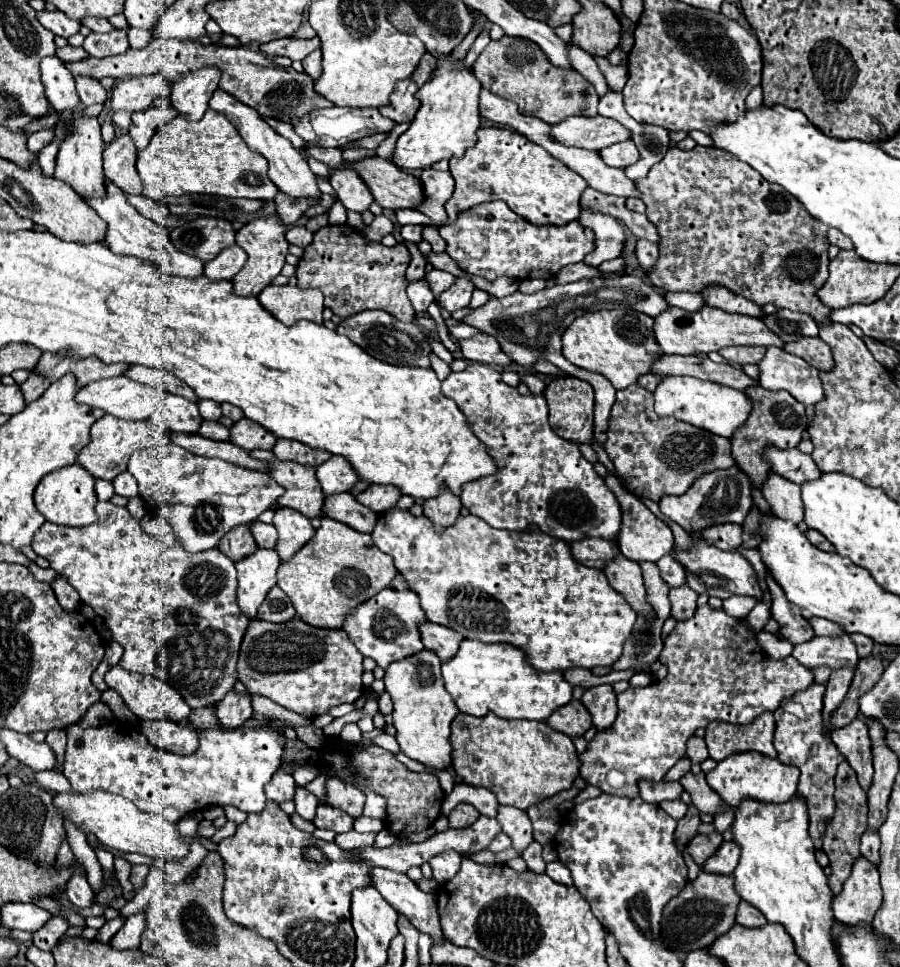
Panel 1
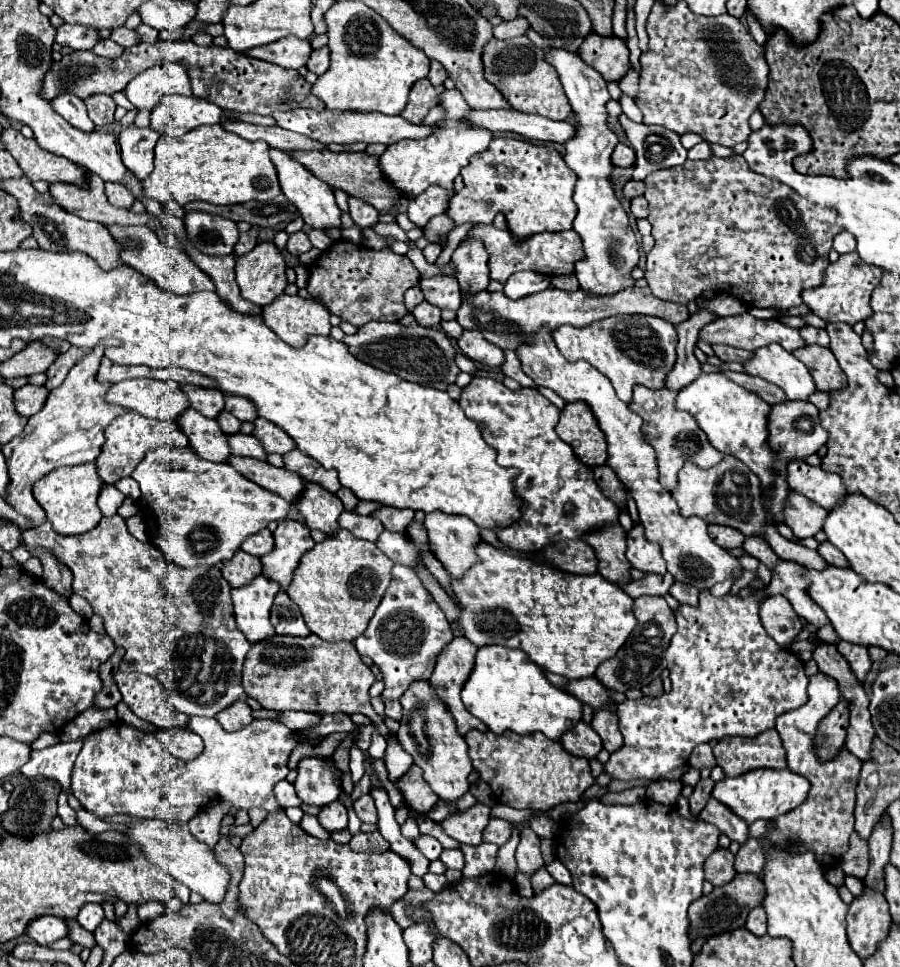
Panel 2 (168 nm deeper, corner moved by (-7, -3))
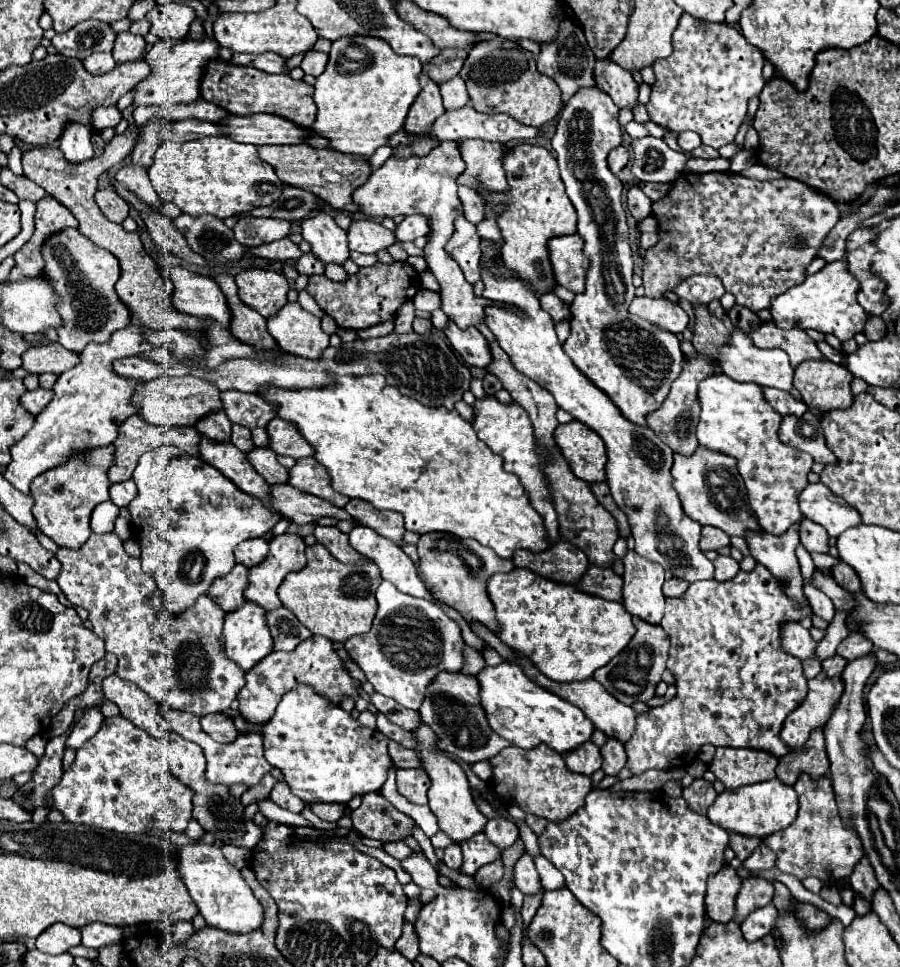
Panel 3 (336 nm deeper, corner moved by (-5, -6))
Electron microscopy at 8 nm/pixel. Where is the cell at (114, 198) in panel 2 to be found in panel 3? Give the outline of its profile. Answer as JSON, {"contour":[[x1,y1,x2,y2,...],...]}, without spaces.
{"contour":[[99,190,95,194,95,200,101,208,101,212,111,220,111,222,123,222,129,216,129,204,119,198,113,190]]}

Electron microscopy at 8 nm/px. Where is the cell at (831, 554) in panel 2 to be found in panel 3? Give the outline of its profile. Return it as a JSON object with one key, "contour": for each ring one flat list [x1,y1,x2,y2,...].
{"contour":[[837,562,837,564,831,568,831,574,833,574,833,578,839,582,839,586,841,586,843,590,861,592,859,576,857,576,855,570,853,570,851,566,847,566,845,562]]}

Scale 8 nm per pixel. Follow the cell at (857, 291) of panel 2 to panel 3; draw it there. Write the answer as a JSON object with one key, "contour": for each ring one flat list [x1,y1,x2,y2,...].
{"contour":[[835,260,827,264,817,274,805,278,803,284,787,290,787,294,779,294,775,302,771,302,773,322,781,328,813,328,823,334,833,334,841,342,851,340,857,332,863,332,867,324,867,312,857,302,859,280,849,272,847,260]]}

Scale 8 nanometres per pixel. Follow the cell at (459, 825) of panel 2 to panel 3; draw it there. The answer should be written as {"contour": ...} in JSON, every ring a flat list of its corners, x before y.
{"contour":[[477,832,473,838,459,844,463,850,463,866,461,872,473,876,483,864,493,862,499,856,499,850,487,840,483,832]]}

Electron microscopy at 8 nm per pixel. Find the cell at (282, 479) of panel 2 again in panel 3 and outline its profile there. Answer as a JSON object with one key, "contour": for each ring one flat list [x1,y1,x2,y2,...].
{"contour":[[271,484,269,486,269,498,275,510,279,510,281,516,293,520,295,524,309,524,319,518,337,518,337,520,349,520,351,516,337,506,331,506,327,500,317,498,313,494,305,494,295,486,289,484]]}

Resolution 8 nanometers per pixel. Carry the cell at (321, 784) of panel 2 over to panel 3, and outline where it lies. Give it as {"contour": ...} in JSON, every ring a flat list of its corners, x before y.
{"contour":[[309,686,293,688,277,706,275,716,263,728,265,758,283,770,291,792,305,804,349,802,355,794,377,792,391,764,387,738,379,730,363,728,339,706,321,698]]}

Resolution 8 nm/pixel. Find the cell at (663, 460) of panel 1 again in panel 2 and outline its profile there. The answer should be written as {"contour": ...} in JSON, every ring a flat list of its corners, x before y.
{"contour":[[637,385,635,393,633,393,633,403,629,405,637,415,643,417,643,433,645,433,649,445,657,451,661,485,669,491,675,489,677,473,685,461,691,461,691,463,699,465,701,469,709,469,725,457,721,451,711,447,705,433,699,429,697,421,687,411,685,413,677,411,675,397,677,397,677,391,673,391,673,389,653,391,653,389,647,389,643,385]]}

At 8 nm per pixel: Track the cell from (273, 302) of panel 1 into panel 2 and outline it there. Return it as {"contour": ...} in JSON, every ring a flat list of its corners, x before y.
{"contour":[[281,295,263,309,265,325,287,345,301,347,309,335,329,335,329,311,299,295]]}

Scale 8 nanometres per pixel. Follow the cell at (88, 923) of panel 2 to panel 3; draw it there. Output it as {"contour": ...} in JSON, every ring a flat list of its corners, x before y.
{"contour":[[91,922,79,928,81,930,81,938,83,938,83,946,87,948,95,948,99,950,105,944,113,944,113,942,121,942,121,930,115,926,107,926,103,922]]}

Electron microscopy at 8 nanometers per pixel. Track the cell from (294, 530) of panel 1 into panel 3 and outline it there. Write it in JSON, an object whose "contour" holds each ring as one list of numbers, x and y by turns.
{"contour":[[281,534,271,538,267,560,249,570,249,586,245,590,247,600,259,602,265,610,281,606,277,588,283,578,305,566,305,542,297,534]]}

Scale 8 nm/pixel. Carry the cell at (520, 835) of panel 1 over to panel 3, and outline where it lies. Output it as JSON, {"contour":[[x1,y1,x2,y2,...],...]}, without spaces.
{"contour":[[523,852,515,864,515,886,523,894,535,894,541,890,539,874,535,870,535,862,533,862,533,856,529,852]]}

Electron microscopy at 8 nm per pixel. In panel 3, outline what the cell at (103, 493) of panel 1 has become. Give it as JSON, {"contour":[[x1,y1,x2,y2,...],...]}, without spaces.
{"contour":[[111,500,101,502,91,514,91,530,97,534,111,532,117,514,119,514,119,506,115,506]]}

